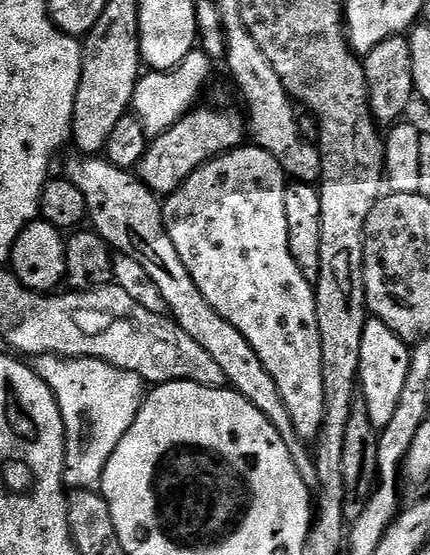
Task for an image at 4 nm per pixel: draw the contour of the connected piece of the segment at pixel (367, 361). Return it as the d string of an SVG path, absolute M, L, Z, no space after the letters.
M367 319L360 342L358 388L361 400L368 406L368 418L372 418L374 428L381 430L388 426L388 422L392 422L392 417L396 415L396 405L400 403L400 393L408 378L411 351L411 345L405 344L396 333L388 330L384 322Z

